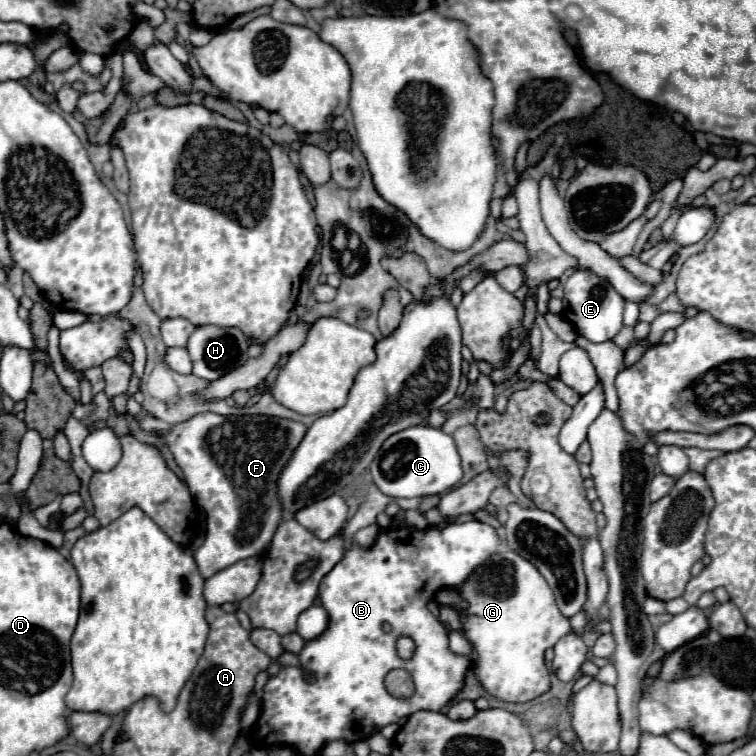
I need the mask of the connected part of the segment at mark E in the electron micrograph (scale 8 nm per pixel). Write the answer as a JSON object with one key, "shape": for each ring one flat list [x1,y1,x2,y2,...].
{"shape":[[575,270,563,290,563,318,575,326,577,334,591,342,607,342,623,328,625,300,605,278,599,278,589,270]]}

